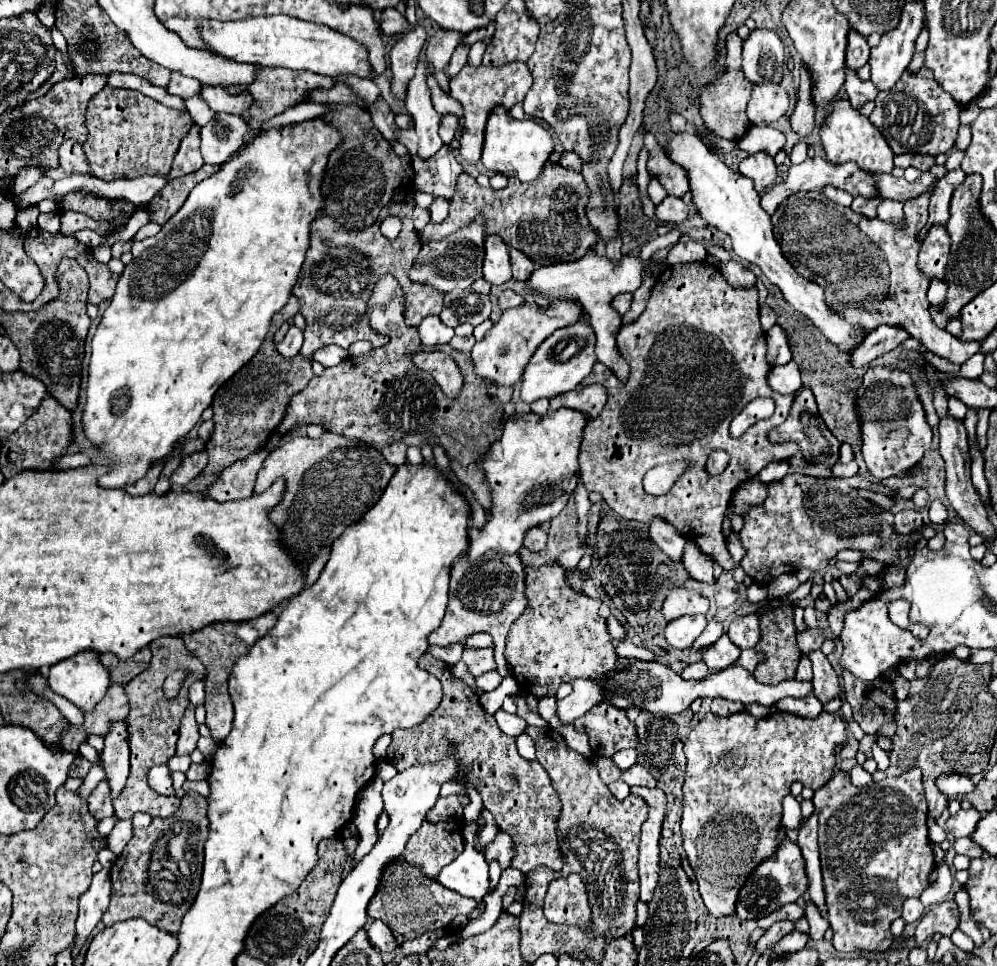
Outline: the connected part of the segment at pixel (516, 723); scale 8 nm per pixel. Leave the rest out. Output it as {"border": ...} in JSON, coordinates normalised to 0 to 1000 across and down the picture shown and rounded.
{"border":[[[502,734],[495,742],[497,742],[497,746],[499,746],[499,753],[502,753],[508,761],[512,761],[512,763],[520,763],[529,753],[526,744],[518,739],[508,738],[508,736],[504,736],[504,734]]]}

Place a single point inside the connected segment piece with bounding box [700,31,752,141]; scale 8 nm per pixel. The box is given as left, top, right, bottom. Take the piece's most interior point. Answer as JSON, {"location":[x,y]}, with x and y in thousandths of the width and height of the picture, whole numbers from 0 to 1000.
{"location":[725,113]}

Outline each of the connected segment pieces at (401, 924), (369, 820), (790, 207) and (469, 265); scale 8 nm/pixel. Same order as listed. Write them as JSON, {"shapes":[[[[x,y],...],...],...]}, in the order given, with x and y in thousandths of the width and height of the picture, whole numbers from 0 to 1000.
{"shapes":[[[[405,887],[391,891],[383,902],[383,914],[375,931],[369,937],[369,947],[373,951],[383,951],[397,970],[397,976],[405,976],[425,968],[427,964],[445,962],[459,945],[469,947],[475,941],[475,931],[463,929],[435,910],[427,910],[419,895],[409,893]]],[[[375,804],[361,821],[359,821],[359,831],[355,837],[355,848],[353,852],[357,854],[361,870],[355,885],[351,887],[351,893],[358,895],[362,888],[371,882],[375,873],[379,871],[379,860],[377,860],[377,848],[383,842],[383,806]]],[[[937,194],[933,198],[927,198],[921,202],[921,206],[913,206],[907,210],[907,233],[897,235],[895,231],[885,231],[881,225],[869,227],[867,223],[861,223],[853,218],[853,214],[845,214],[837,208],[832,208],[824,198],[808,198],[798,200],[788,208],[788,212],[782,212],[778,220],[774,223],[776,239],[780,241],[780,254],[792,274],[800,281],[800,285],[808,285],[814,293],[820,293],[826,303],[830,318],[835,322],[841,322],[849,334],[855,339],[861,339],[863,343],[877,343],[877,339],[885,334],[901,334],[907,343],[911,343],[913,349],[917,349],[921,355],[925,355],[931,363],[937,367],[949,370],[951,374],[959,378],[967,378],[977,365],[981,365],[983,355],[969,355],[961,349],[953,347],[951,343],[943,341],[935,328],[933,328],[933,314],[929,310],[933,291],[925,281],[921,281],[921,239],[931,231],[931,212],[933,202],[937,200]]],[[[475,227],[471,235],[465,235],[451,245],[435,252],[425,252],[415,276],[411,278],[411,289],[417,293],[431,293],[431,297],[443,301],[445,305],[455,299],[469,299],[477,289],[483,287],[485,270],[485,235],[483,227]]]]}

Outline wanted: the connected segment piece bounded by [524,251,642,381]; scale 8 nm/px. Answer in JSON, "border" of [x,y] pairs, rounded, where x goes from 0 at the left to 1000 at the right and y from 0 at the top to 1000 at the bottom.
{"border":[[[590,260],[584,268],[580,270],[570,270],[570,272],[556,272],[550,276],[538,278],[528,293],[530,303],[542,303],[550,307],[552,312],[560,310],[578,310],[584,314],[588,320],[588,328],[594,334],[594,341],[598,345],[598,372],[612,380],[622,394],[630,392],[630,378],[624,374],[620,361],[618,361],[618,346],[624,337],[623,326],[612,316],[614,310],[620,303],[636,303],[642,295],[642,283],[644,283],[644,270],[642,266],[624,266],[622,274],[614,274],[610,266],[598,264],[596,260]]]}

